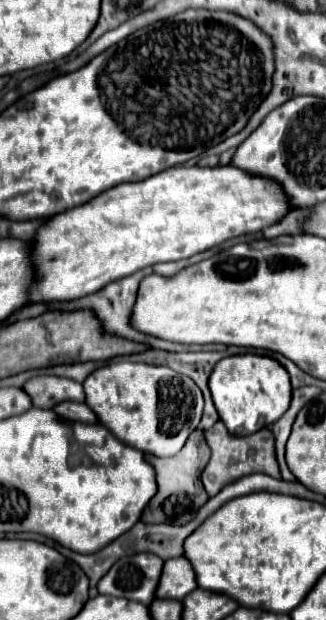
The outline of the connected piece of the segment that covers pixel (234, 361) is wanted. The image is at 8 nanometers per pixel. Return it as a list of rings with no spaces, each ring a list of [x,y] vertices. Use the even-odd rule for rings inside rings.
[[[237,354],[223,358],[217,362],[209,378],[209,388],[219,418],[233,436],[249,436],[261,428],[271,426],[287,412],[291,402],[289,374],[277,360],[269,356]]]

